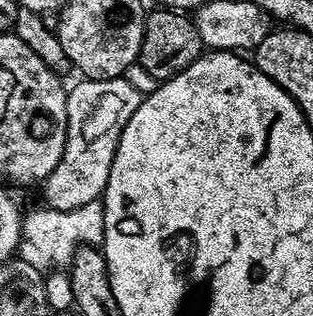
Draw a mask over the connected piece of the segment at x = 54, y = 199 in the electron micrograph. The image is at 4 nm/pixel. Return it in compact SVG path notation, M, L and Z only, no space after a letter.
M122 76L118 78L84 78L68 90L66 100L66 144L58 168L42 183L44 198L54 210L73 210L103 199L110 180L110 168L122 136L122 128L138 112L141 100L134 88Z

